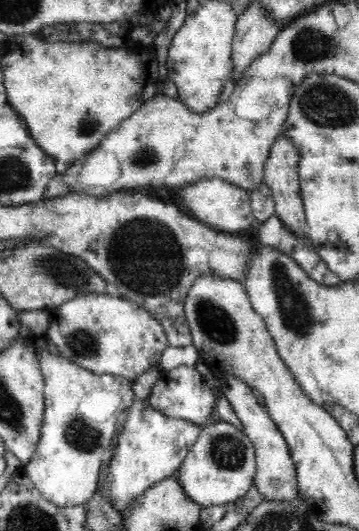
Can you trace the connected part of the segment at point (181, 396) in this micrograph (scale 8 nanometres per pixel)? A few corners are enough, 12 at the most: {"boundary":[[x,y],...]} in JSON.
{"boundary":[[195,367],[161,372],[147,399],[167,416],[205,426],[215,393]]}

